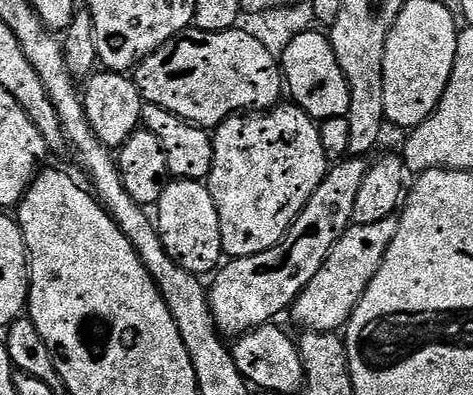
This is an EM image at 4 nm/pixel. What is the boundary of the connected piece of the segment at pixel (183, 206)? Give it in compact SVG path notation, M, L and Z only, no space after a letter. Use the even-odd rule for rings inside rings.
M174 179L169 183L155 206L155 223L165 253L176 264L183 266L183 270L198 274L212 273L222 263L219 214L213 195L202 181Z

